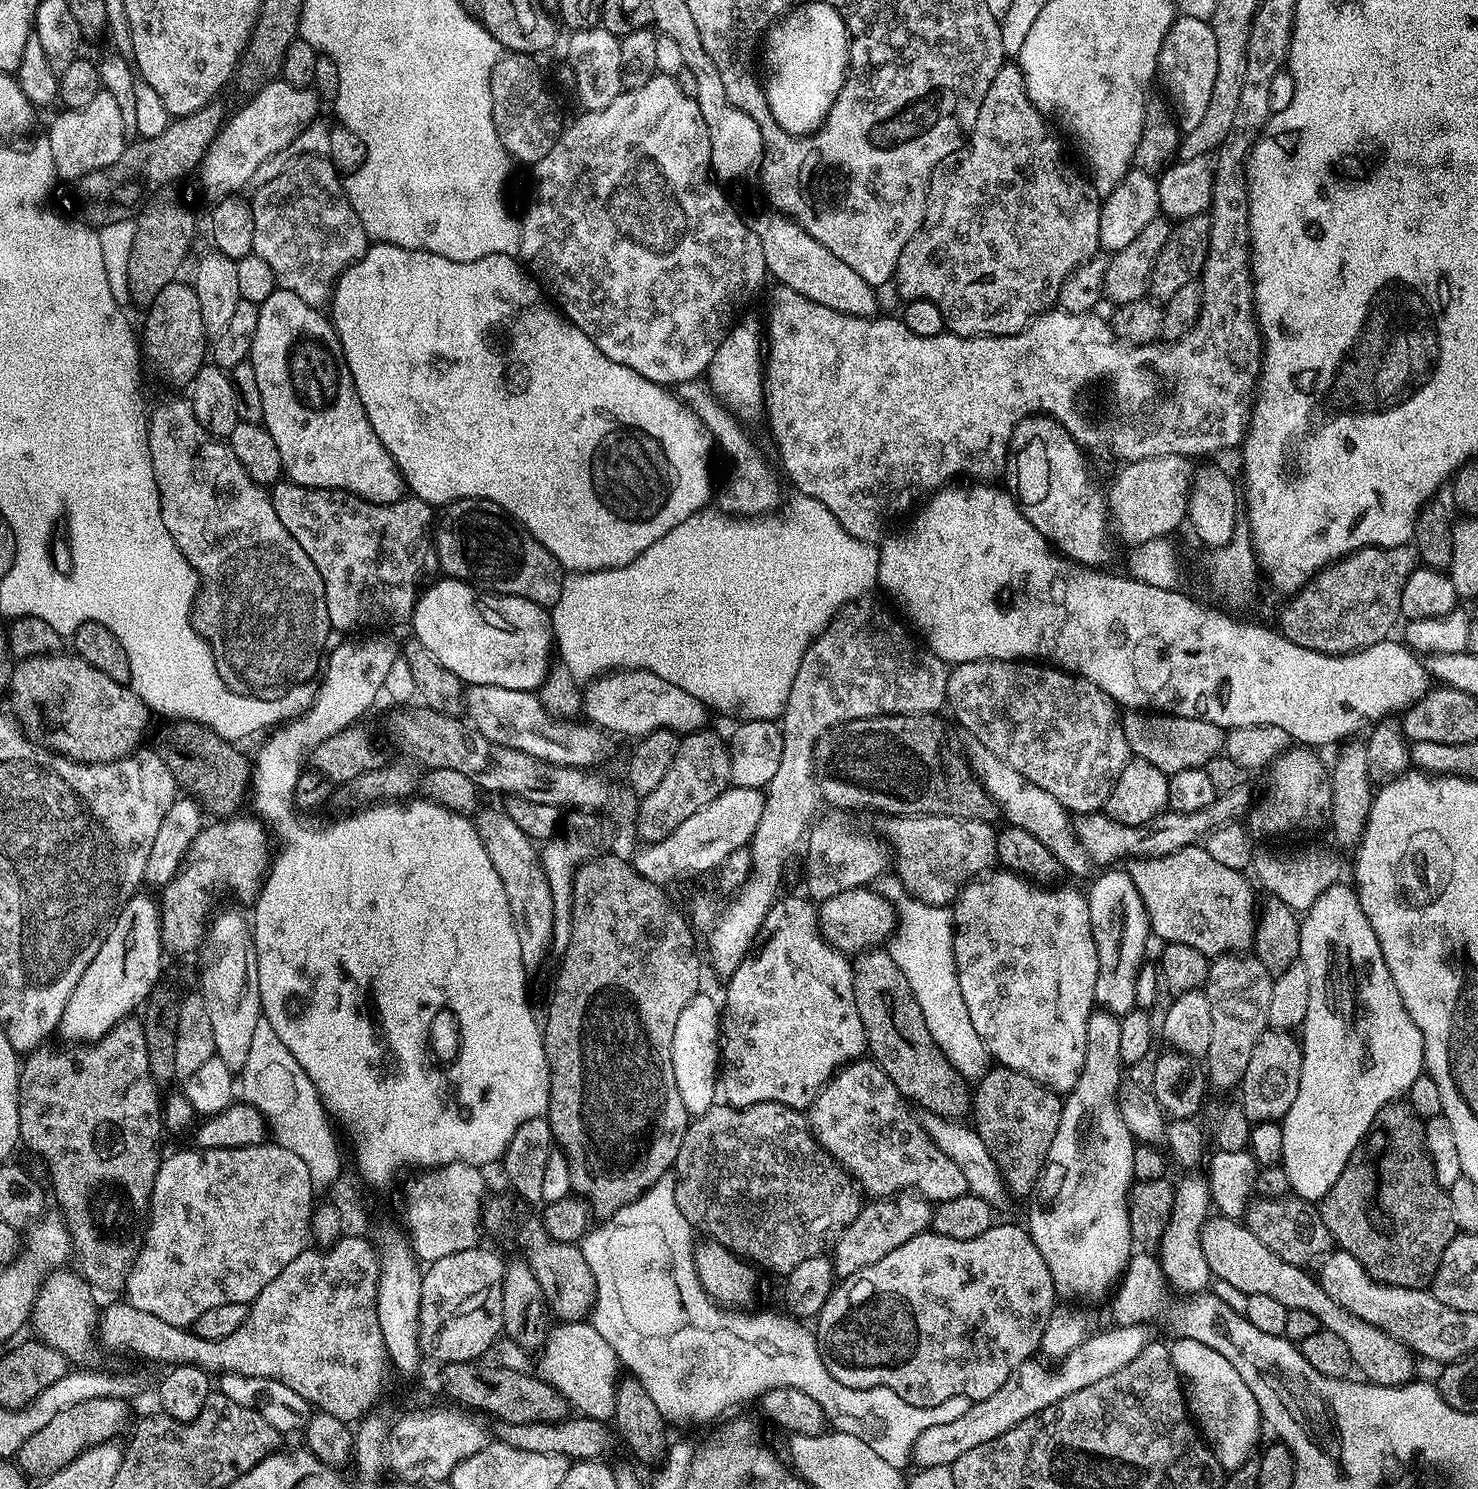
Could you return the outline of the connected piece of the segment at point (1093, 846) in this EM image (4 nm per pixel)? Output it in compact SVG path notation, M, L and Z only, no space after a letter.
M1251 783L1238 786L1226 794L1218 794L1206 810L1196 810L1194 814L1182 814L1165 810L1155 816L1150 822L1135 828L1122 822L1114 822L1103 811L1082 812L1071 817L1072 831L1080 844L1081 850L1093 865L1116 866L1119 860L1150 860L1162 858L1166 854L1174 854L1183 848L1195 848L1214 830L1227 824L1243 821L1253 807Z

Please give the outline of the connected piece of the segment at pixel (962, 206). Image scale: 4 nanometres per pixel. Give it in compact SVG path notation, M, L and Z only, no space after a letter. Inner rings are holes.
M1006 62L990 82L966 142L942 158L932 171L924 227L906 242L894 283L901 301L934 302L953 336L1018 335L1037 316L1049 311L1051 300L1059 301L1062 282L1077 264L1097 255L1102 197L1083 171L1068 165L1048 124L1032 105L1019 63Z

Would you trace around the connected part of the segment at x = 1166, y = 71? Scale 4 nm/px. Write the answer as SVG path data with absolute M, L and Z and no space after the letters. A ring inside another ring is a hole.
M1177 15L1162 42L1158 76L1164 79L1169 94L1176 99L1181 133L1194 130L1206 114L1214 78L1218 78L1218 42L1214 42L1214 30L1209 21Z

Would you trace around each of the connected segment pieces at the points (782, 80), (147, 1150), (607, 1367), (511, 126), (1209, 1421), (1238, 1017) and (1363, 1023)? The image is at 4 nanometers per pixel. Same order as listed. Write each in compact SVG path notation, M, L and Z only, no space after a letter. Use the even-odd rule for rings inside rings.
M831 2L804 4L793 7L783 18L777 19L766 33L768 49L764 52L764 64L768 67L766 95L768 105L778 122L791 136L807 136L816 131L828 116L836 100L844 78L848 75L848 25L839 8Z
M139 1019L119 1020L101 1040L68 1046L65 1052L51 1052L48 1046L41 1047L23 1061L20 1139L48 1163L48 1176L52 1179L50 1192L56 1195L59 1215L68 1227L70 1248L74 1260L76 1256L80 1263L79 1275L101 1293L125 1291L132 1265L144 1244L152 1191L162 1159L160 1136L162 1096L150 1074L144 1025Z
M565 1321L550 1331L542 1350L543 1379L562 1393L569 1405L592 1420L611 1421L616 1413L616 1394L622 1368L616 1351L587 1321Z
M527 53L501 55L492 67L492 81L490 82L492 117L494 118L498 138L513 161L522 162L525 166L531 166L541 161L554 148L554 143L561 136L564 129L560 108L548 90L541 72L533 60L535 59Z
M1194 1338L1173 1340L1170 1344L1172 1365L1180 1375L1188 1411L1197 1429L1225 1470L1242 1467L1253 1459L1256 1443L1260 1440L1262 1413L1250 1386L1242 1382L1242 1374L1238 1374L1218 1350L1210 1350L1210 1346L1194 1342Z
M1229 954L1211 961L1208 979L1206 995L1210 1002L1211 1037L1206 1075L1213 1089L1235 1089L1244 1077L1258 1038L1269 1031L1268 1007L1274 977L1255 955Z
M1337 882L1331 884L1309 906L1308 911L1303 913L1300 921L1299 963L1303 964L1306 974L1310 977L1310 1002L1306 1006L1306 1018L1302 1025L1302 1033L1304 1032L1304 1036L1302 1035L1302 1051L1304 1053L1302 1058L1302 1078L1298 1086L1298 1098L1294 1098L1294 1106L1290 1106L1290 1110L1284 1115L1282 1121L1284 1133L1282 1134L1281 1158L1284 1176L1288 1179L1289 1186L1296 1191L1293 1193L1301 1200L1313 1202L1323 1200L1325 1194L1330 1190L1330 1186L1334 1186L1334 1182L1338 1182L1338 1174L1342 1174L1346 1162L1354 1154L1356 1147L1363 1142L1364 1135L1370 1130L1378 1110L1382 1106L1389 1104L1391 1100L1401 1099L1407 1093L1408 1087L1414 1082L1414 1078L1418 1078L1425 1071L1422 1030L1418 1030L1418 1026L1414 1026L1406 1006L1402 1006L1402 994L1398 994L1398 990L1394 986L1394 978L1382 958L1382 946L1378 946L1378 938L1362 910L1360 900L1356 897L1355 887L1351 883L1344 883Z

